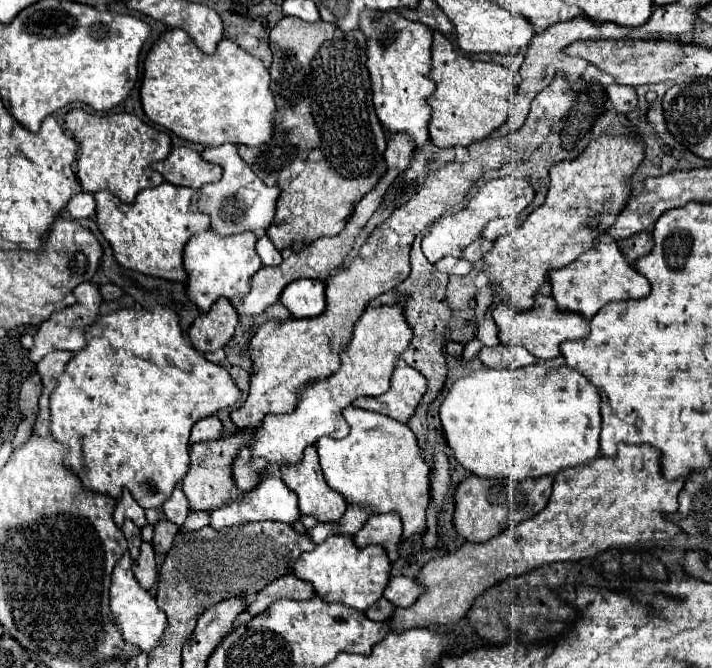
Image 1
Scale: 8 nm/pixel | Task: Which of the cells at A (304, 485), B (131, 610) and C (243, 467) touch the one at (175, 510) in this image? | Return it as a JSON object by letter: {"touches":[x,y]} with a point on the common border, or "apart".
{"A":"apart","B":"apart","C":"apart"}

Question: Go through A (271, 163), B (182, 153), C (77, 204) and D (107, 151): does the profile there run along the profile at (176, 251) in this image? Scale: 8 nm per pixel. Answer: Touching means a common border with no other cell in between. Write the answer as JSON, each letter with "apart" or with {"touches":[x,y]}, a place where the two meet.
{"A":"apart","B":{"touches":[181,186]},"C":{"touches":[95,205]},"D":{"touches":[127,202]}}

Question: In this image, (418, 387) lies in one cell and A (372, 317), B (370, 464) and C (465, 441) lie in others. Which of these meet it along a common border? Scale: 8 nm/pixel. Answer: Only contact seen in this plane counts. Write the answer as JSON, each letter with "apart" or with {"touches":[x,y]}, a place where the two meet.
{"A":{"touches":[383,392]},"B":{"touches":[380,413]},"C":"apart"}

